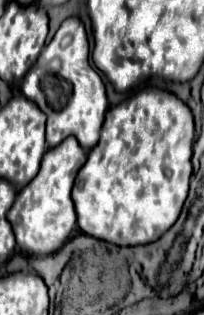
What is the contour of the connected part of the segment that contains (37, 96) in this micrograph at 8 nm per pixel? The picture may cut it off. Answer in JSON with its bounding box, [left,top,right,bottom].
[22,18,108,152]

